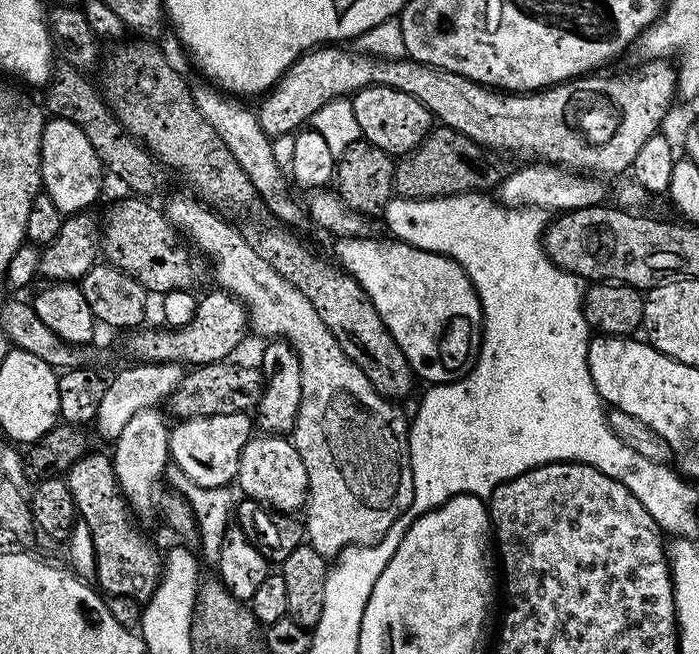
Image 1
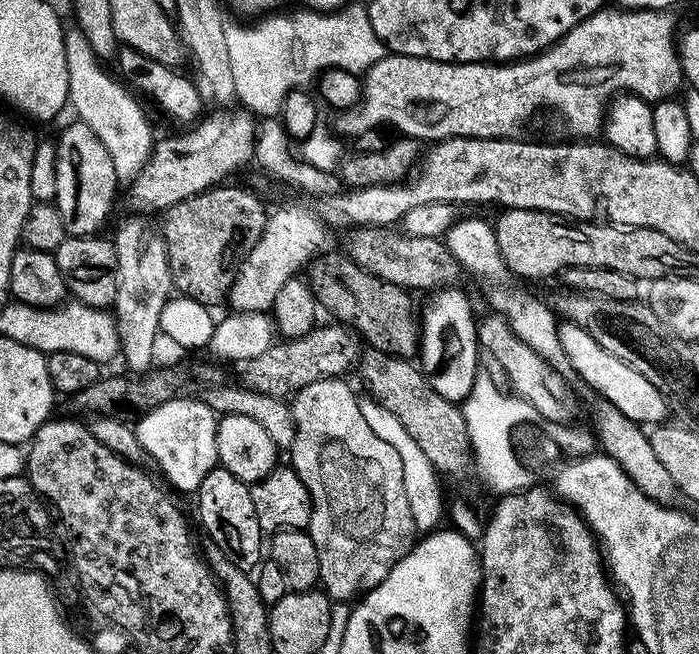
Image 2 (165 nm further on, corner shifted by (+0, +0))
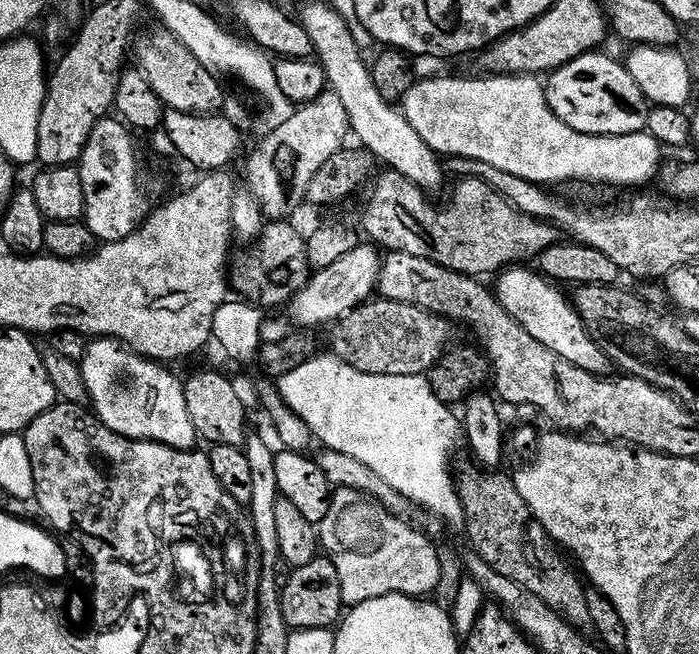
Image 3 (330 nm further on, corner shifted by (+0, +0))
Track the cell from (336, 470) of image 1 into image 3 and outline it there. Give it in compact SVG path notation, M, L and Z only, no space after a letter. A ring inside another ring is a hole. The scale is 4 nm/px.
M353 488L335 489L328 503L326 518L318 525L318 544L323 555L334 562L338 570L338 586L342 586L342 602L345 606L361 604L370 598L402 592L406 596L424 598L433 591L440 576L441 553L416 528L408 525L402 516L395 516L386 511L373 496Z

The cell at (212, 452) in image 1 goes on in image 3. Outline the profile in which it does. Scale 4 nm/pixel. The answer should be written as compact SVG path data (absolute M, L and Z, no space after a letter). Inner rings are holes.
M96 338L89 343L88 351L78 361L82 382L86 382L88 404L100 423L105 424L123 436L132 440L157 440L171 448L191 449L198 437L194 430L194 422L190 422L190 414L186 414L186 398L181 377L167 372L163 363L139 356L131 348L111 338Z

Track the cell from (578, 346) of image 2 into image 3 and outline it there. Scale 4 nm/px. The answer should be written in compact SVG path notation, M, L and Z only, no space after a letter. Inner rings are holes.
M509 266L495 280L496 301L518 321L526 334L530 334L530 338L538 338L538 342L542 342L546 350L554 350L554 354L566 358L566 362L592 372L595 376L605 375L609 371L607 368L610 368L610 361L607 354L584 331L582 318L572 307L569 297L563 296L559 292L561 289L547 276L541 276L539 271L533 269L531 272L528 266Z

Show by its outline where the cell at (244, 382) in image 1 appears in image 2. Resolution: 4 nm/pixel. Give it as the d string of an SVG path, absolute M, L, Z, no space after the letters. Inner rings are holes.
M331 322L323 326L317 325L306 335L291 337L274 342L269 350L258 354L257 358L242 360L238 364L240 369L239 381L245 388L257 390L258 393L270 394L272 397L286 398L295 395L310 382L329 380L341 377L350 366L355 367L362 355L361 337L347 325L340 322Z

